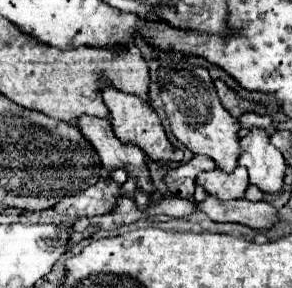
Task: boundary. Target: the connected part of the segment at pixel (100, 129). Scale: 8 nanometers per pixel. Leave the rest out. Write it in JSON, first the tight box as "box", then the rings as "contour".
{"box":[77,115,153,191],"contour":[[[81,115],[77,119],[77,127],[81,127],[79,131],[83,133],[83,137],[89,139],[89,143],[95,147],[95,151],[107,171],[125,167],[129,171],[129,175],[137,177],[137,187],[141,187],[143,191],[153,189],[149,171],[145,165],[145,153],[137,145],[123,143],[121,139],[117,139],[109,117]]]}

